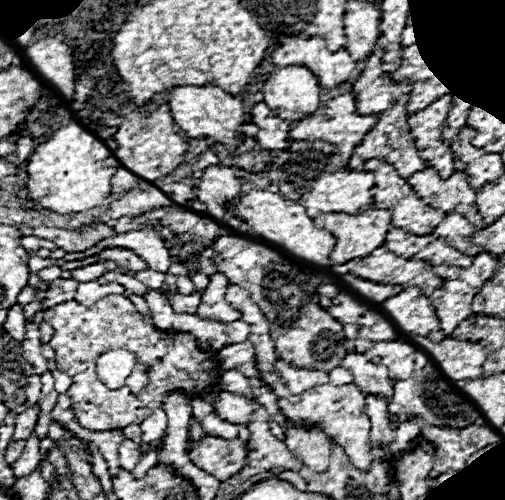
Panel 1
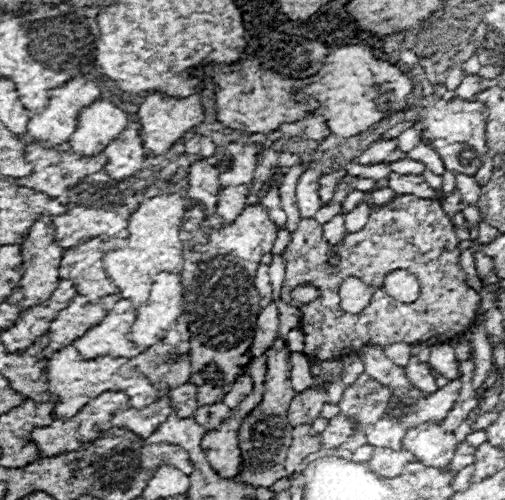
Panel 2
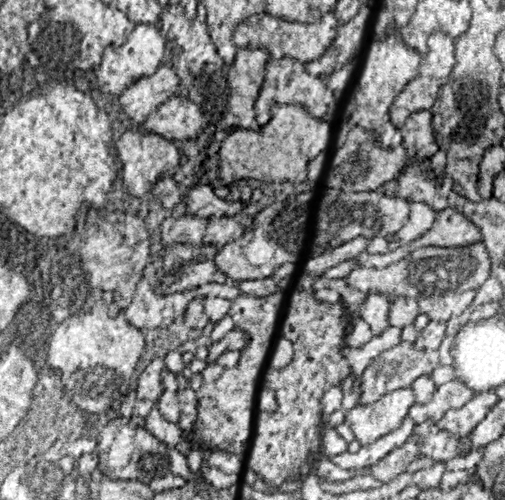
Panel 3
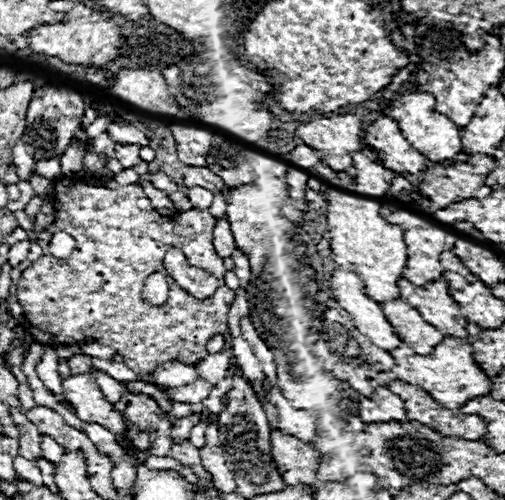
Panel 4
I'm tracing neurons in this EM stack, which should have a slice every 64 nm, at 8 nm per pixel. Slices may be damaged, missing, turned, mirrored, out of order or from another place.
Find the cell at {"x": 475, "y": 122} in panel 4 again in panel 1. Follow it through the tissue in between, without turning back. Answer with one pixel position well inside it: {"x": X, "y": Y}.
{"x": 362, "y": 18}

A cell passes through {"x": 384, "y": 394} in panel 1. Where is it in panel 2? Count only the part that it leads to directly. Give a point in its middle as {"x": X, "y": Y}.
{"x": 183, "y": 400}

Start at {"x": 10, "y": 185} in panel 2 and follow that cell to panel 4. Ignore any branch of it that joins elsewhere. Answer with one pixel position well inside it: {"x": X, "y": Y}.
{"x": 492, "y": 216}

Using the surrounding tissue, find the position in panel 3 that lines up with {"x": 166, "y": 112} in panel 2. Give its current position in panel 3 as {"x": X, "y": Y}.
{"x": 128, "y": 159}

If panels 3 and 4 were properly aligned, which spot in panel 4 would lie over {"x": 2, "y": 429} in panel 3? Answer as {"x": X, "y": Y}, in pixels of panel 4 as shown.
{"x": 54, "y": 38}

